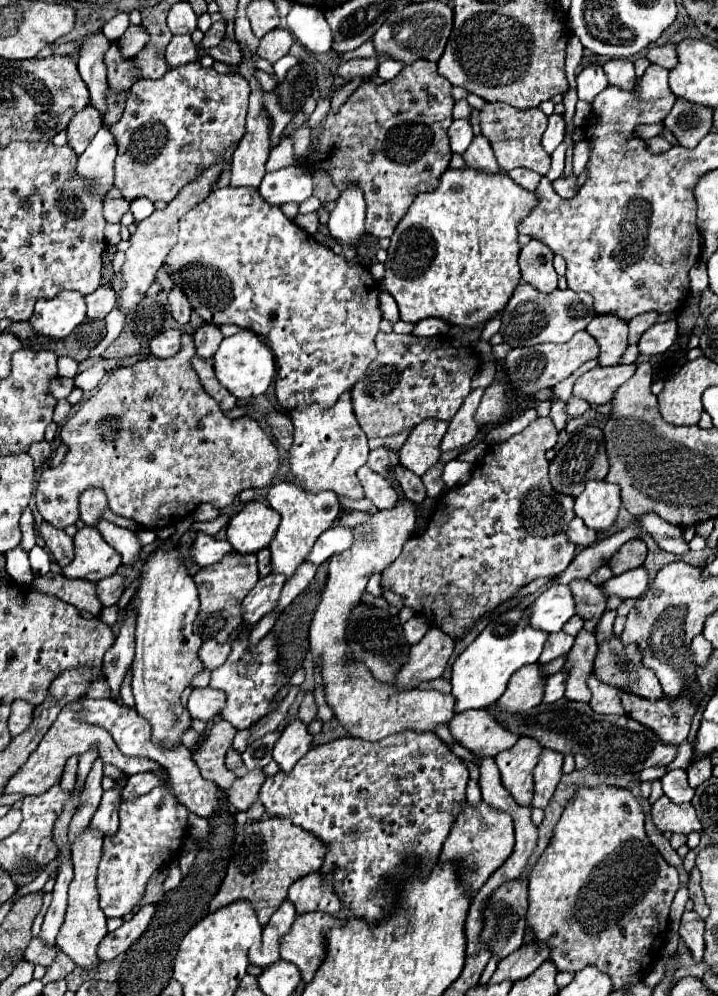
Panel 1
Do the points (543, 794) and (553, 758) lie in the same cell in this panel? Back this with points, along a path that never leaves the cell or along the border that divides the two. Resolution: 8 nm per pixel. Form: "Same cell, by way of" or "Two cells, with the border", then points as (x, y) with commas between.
Same cell, by way of (554, 778)

